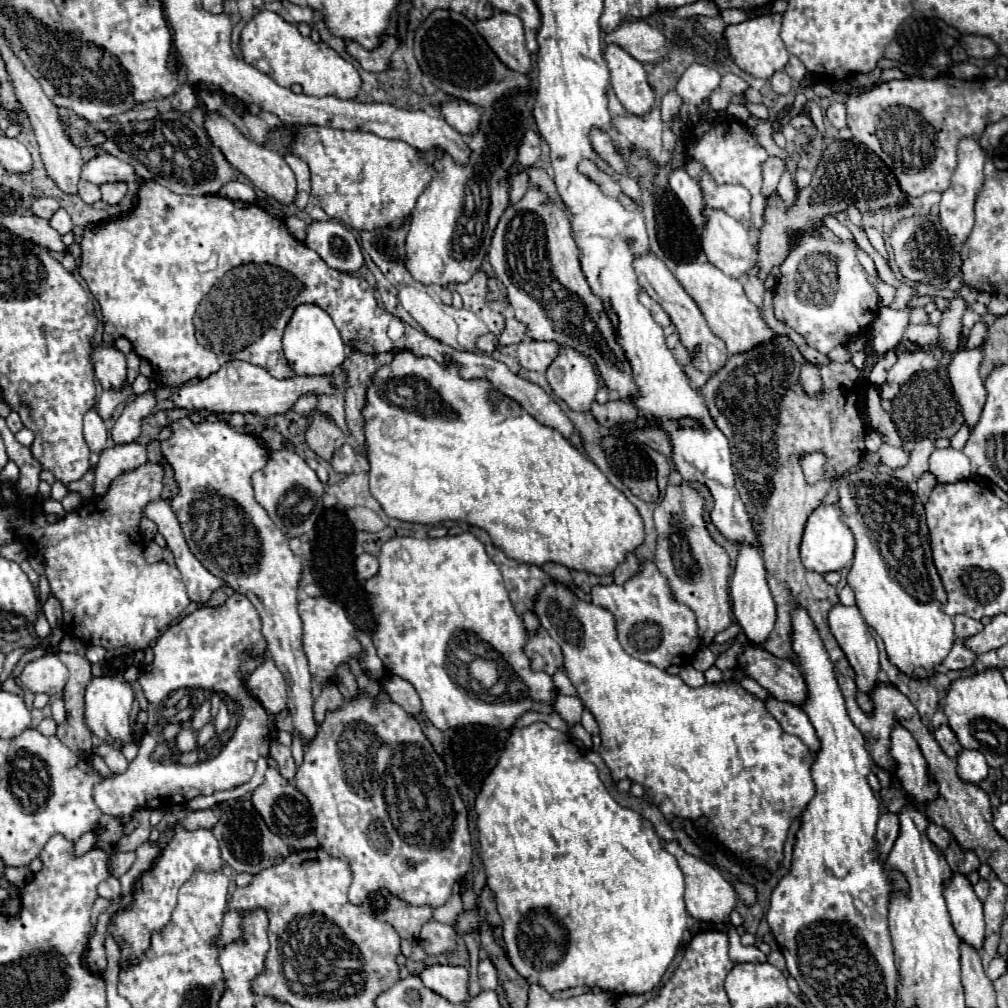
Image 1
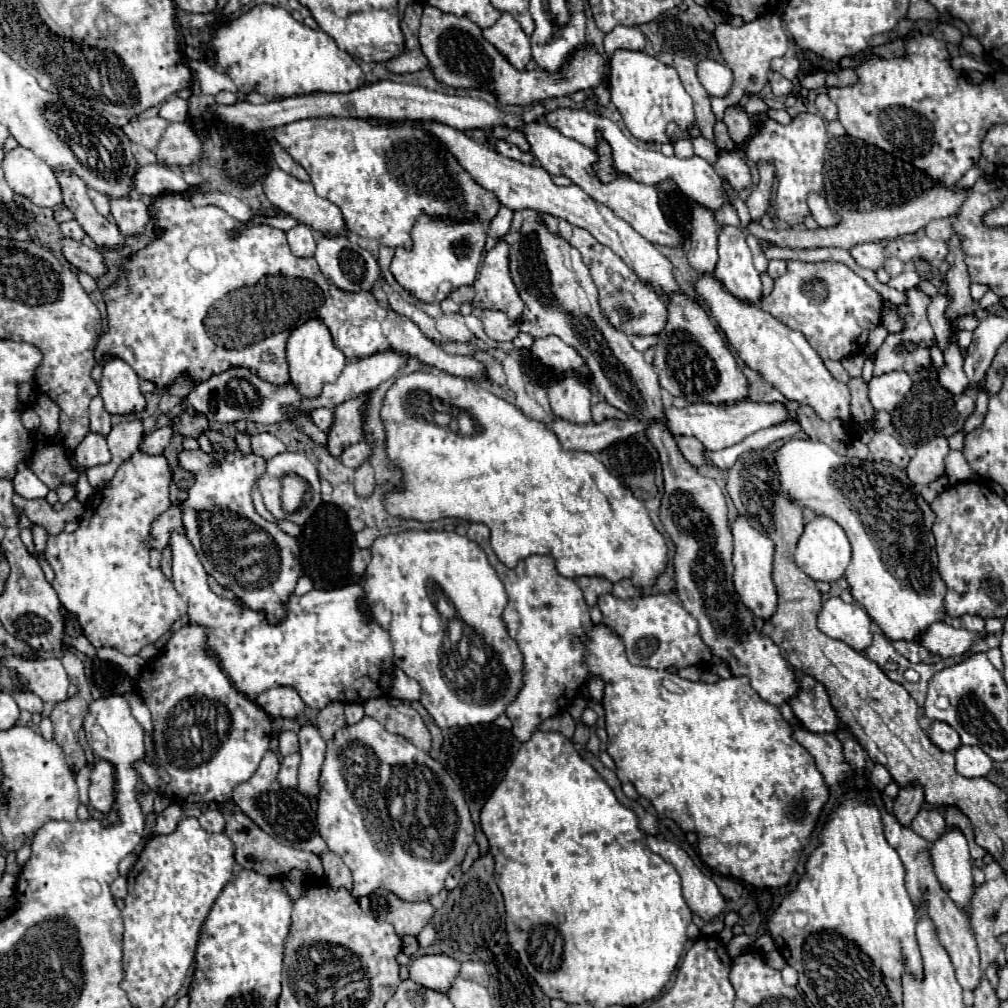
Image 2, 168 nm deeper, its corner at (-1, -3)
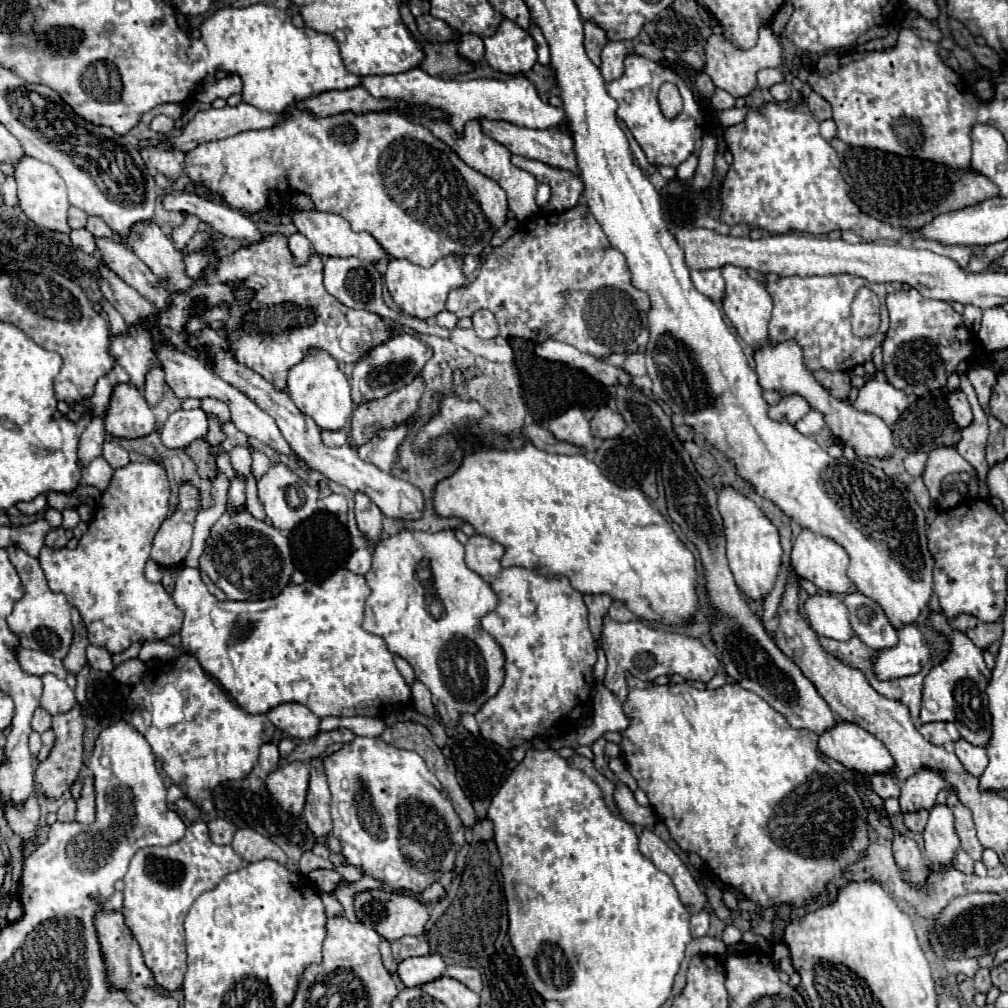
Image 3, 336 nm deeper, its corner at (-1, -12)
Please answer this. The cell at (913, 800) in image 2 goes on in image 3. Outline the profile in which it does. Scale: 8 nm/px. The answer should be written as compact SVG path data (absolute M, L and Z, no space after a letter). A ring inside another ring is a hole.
M919 768L913 776L909 776L901 786L899 804L901 810L923 810L933 806L939 790L947 788L945 776L933 768Z

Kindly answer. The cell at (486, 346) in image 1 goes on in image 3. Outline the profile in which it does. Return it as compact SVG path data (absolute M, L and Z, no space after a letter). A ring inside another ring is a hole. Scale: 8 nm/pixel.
M393 334L383 344L369 350L353 368L353 402L359 404L361 400L377 400L383 398L401 386L407 386L421 368L429 362L433 350L421 342L417 336L411 334Z

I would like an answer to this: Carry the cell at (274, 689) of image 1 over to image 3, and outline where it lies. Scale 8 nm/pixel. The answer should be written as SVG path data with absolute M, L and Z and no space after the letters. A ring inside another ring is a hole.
M289 702L275 706L267 718L285 734L289 734L295 740L311 740L319 734L319 722L321 718L315 716L307 706Z

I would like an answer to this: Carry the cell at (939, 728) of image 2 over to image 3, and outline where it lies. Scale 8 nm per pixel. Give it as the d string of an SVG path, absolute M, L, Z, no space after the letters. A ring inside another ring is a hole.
M929 722L923 724L919 732L937 746L951 746L959 738L959 732L953 722Z

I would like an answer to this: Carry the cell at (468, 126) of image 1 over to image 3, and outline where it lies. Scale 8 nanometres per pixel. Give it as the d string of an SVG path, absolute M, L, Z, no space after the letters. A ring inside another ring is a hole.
M513 156L511 162L517 168L527 170L537 178L537 182L543 182L551 188L551 198L543 210L549 212L565 212L569 208L575 208L579 204L579 198L583 194L583 182L581 176L563 168L553 168L545 162L523 158L523 156Z

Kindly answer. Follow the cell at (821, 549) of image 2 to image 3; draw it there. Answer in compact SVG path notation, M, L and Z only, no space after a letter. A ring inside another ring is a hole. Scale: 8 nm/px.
M801 530L801 534L795 538L793 542L793 550L791 550L791 562L787 564L787 572L789 568L799 576L805 578L809 582L813 582L821 592L831 592L831 594L845 594L851 586L851 580L847 578L845 570L849 564L849 556L845 554L843 546L839 546L837 542L819 536L811 530Z

